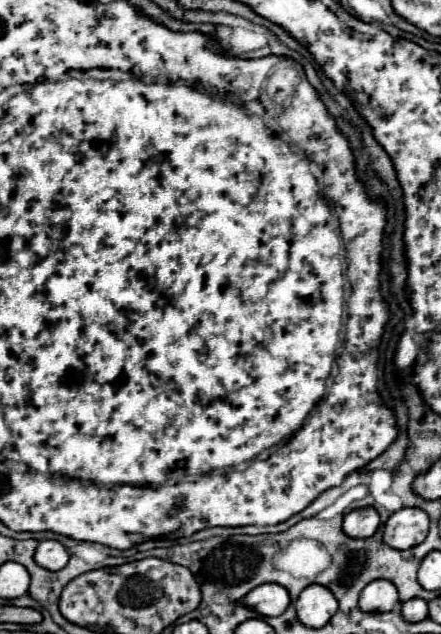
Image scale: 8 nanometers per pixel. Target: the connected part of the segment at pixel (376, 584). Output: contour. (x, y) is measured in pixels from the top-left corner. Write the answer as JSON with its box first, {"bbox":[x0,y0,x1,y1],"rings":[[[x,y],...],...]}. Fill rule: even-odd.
{"bbox":[360,580,398,612],"rings":[[[374,580],[360,592],[360,608],[364,612],[390,612],[398,602],[398,590],[390,580]]]}

